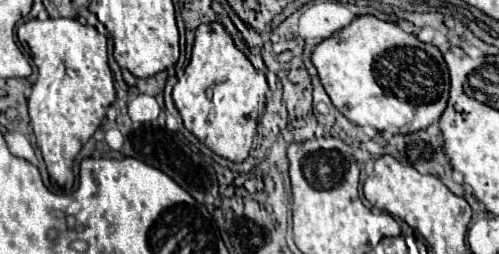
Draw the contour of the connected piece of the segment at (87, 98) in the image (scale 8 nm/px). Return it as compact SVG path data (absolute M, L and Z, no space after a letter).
M64 17L46 21L32 19L20 25L16 33L18 41L30 47L32 61L38 67L38 79L28 99L37 148L44 155L50 179L64 191L70 191L74 185L74 157L100 127L106 109L116 97L112 71L108 67L108 37L90 25Z

